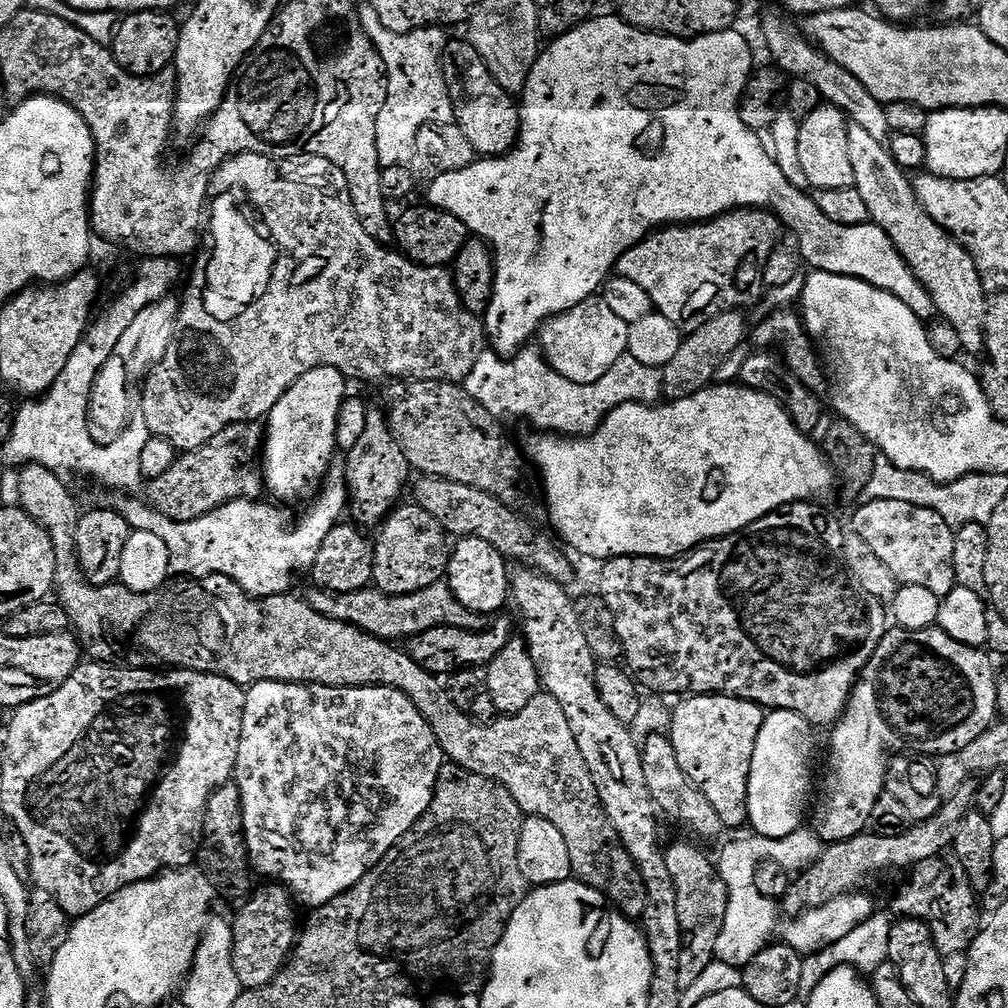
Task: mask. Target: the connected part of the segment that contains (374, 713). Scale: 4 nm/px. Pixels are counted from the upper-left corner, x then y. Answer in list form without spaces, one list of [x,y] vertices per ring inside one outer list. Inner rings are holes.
[[[258,682],[245,691],[244,697],[246,710],[242,714],[242,742],[238,742],[234,782],[242,794],[242,822],[248,863],[257,877],[265,876],[265,881],[284,885],[308,910],[321,908],[362,882],[370,869],[423,818],[436,792],[436,779],[441,768],[445,767],[445,754],[438,746],[438,738],[434,738],[434,730],[430,730],[426,718],[418,714],[418,706],[414,706],[406,694],[393,688],[331,688],[321,684]]]

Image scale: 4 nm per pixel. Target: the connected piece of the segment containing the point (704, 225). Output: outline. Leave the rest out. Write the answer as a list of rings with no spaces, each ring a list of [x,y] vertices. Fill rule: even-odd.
[[[738,208],[735,212],[726,212],[724,215],[716,217],[715,220],[706,220],[687,226],[665,226],[651,233],[645,240],[638,242],[633,248],[626,250],[626,254],[620,256],[620,261],[616,263],[614,272],[615,275],[622,278],[630,278],[630,282],[635,282],[637,286],[642,286],[642,290],[646,290],[646,294],[650,294],[650,302],[653,309],[662,313],[666,318],[670,318],[670,322],[674,322],[674,326],[678,326],[681,333],[687,334],[698,330],[702,326],[706,326],[706,322],[710,322],[710,318],[718,318],[718,314],[748,310],[751,304],[759,302],[760,292],[763,293],[765,291],[764,267],[774,250],[774,246],[779,244],[781,239],[782,225],[779,216],[763,208]]]

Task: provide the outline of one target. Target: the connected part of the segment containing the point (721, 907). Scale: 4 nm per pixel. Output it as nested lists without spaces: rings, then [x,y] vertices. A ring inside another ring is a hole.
[[[672,844],[664,848],[664,861],[666,870],[670,870],[670,878],[674,882],[674,894],[678,894],[678,923],[682,926],[682,954],[678,961],[678,986],[685,989],[693,985],[706,966],[710,966],[716,960],[715,946],[718,934],[722,931],[728,904],[726,882],[719,876],[717,865],[700,848],[692,844]]]

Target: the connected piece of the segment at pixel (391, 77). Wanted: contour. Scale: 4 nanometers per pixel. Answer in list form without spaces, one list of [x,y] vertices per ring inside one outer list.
[[[361,3],[358,8],[360,27],[368,35],[370,42],[376,47],[384,63],[384,72],[388,76],[388,93],[386,102],[382,106],[382,114],[378,114],[376,137],[378,138],[378,162],[381,169],[392,166],[411,165],[414,158],[414,138],[418,138],[418,130],[427,124],[451,124],[456,119],[452,99],[440,69],[440,53],[444,51],[446,43],[445,29],[437,26],[434,28],[419,28],[413,32],[391,32],[382,26],[376,11],[367,4]]]

